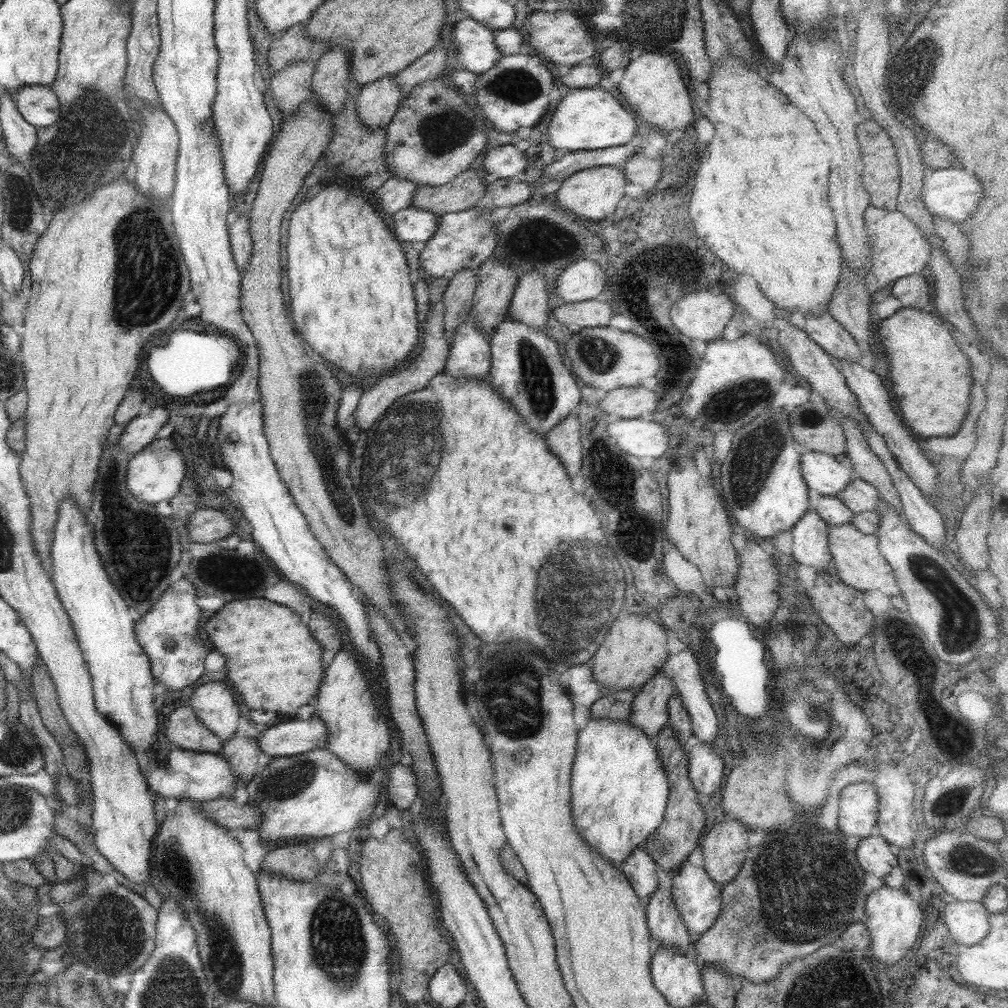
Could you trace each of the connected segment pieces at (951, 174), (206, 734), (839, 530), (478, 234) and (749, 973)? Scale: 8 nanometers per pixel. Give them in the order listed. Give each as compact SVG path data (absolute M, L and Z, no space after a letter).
M940 168L928 171L921 183L921 203L929 211L931 217L939 217L955 225L962 225L971 212L977 208L977 200L981 198L979 182L961 168Z
M191 707L177 708L166 717L163 736L177 749L215 754L221 750L221 741L199 723Z
M875 510L854 513L849 523L828 528L827 544L831 555L831 568L837 578L847 586L859 591L879 591L888 597L897 596L897 588L891 567L885 562L878 549L875 535L879 524L879 515Z
M471 208L462 212L447 213L438 218L437 230L419 251L419 264L423 273L441 278L451 272L475 271L479 265L490 258L497 231L495 223L489 221L489 211L475 211Z
M793 824L793 826L791 826L787 832L783 832L783 834L781 834L781 832L769 834L769 832L765 832L765 830L753 831L749 839L745 860L742 862L740 869L732 881L722 886L719 890L721 906L719 907L719 912L714 923L693 943L695 955L699 960L702 958L704 965L706 964L706 966L713 966L722 970L736 982L745 978L747 978L751 984L761 984L768 980L771 981L777 976L778 969L784 966L784 964L788 964L792 959L811 954L822 946L829 945L837 938L840 938L840 934L847 926L865 920L864 900L866 896L859 890L859 886L863 884L863 876L865 876L865 872L857 866L857 858L855 858L855 856L849 856L849 850L839 844L839 834L829 834L829 832L825 832L825 830L821 830L821 828L813 828L813 826L809 826L809 824Z

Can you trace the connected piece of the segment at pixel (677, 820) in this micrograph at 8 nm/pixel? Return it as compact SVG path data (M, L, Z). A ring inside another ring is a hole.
M673 694L667 702L668 724L661 728L655 740L658 759L664 770L669 787L665 811L659 826L648 836L643 844L644 851L661 870L678 870L686 862L687 855L697 846L702 836L701 828L704 815L697 800L697 792L693 790L686 773L687 757L683 747L692 736L690 718L681 707L679 695Z

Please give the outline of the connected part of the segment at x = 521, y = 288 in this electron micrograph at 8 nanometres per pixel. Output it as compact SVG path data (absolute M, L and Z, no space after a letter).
M537 272L518 277L508 306L508 318L542 331L550 315L547 309L547 286Z

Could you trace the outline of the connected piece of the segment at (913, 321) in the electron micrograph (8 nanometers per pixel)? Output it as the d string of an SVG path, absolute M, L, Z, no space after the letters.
M914 274L897 279L889 292L893 298L899 301L901 308L874 327L877 340L887 358L887 376L890 378L893 398L897 400L899 416L910 432L915 432L923 438L951 436L959 430L970 403L969 386L972 385L972 378L969 374L969 366L967 366L968 359L965 360L964 353L959 351L955 345L949 324L933 312L921 311L929 302L929 288L922 275Z

